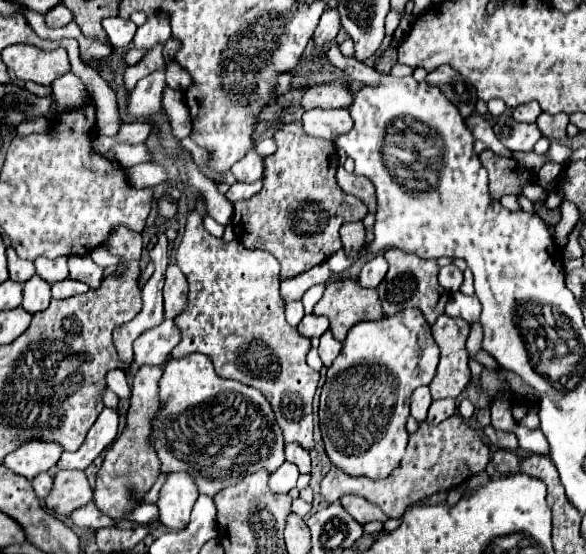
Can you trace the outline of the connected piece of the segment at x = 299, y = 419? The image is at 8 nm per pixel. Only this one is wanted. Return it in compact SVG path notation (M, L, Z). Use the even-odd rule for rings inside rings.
M196 212L188 214L186 230L180 246L176 248L176 266L184 272L188 280L188 306L182 316L176 316L176 326L180 328L182 340L172 350L172 358L182 358L192 352L202 352L212 358L216 374L244 382L266 394L276 414L280 428L284 430L286 442L296 442L302 448L314 448L312 440L312 400L318 386L320 374L306 364L306 354L310 350L310 340L300 336L284 320L284 302L278 294L280 284L280 262L264 250L248 250L238 240L222 242L208 234Z

